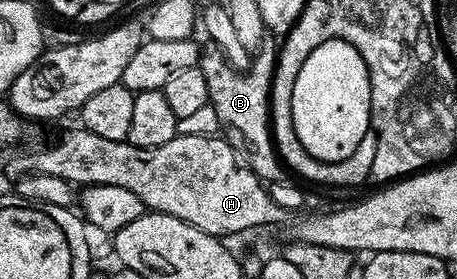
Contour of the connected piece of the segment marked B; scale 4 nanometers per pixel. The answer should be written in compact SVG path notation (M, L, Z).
M266 34L252 57L253 64L249 71L237 72L226 61L217 45L210 42L201 49L200 67L204 70L204 78L208 78L209 103L216 110L224 138L262 181L281 181L284 165L275 148L274 137L271 135L271 117L268 115L271 111L271 89L276 71L275 37Z

